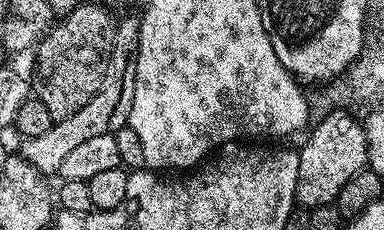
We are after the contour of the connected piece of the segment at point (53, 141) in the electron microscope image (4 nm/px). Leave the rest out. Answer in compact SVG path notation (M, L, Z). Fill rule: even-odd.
M129 57L117 58L113 59L112 69L105 75L102 89L92 96L92 100L88 100L88 104L84 104L84 108L80 108L80 112L76 112L71 118L55 122L52 128L48 128L48 132L44 132L44 136L28 138L21 143L23 145L20 150L21 157L35 166L43 176L57 175L60 164L64 164L64 159L78 145L93 140L96 136L118 131L127 125L132 108L134 68Z

